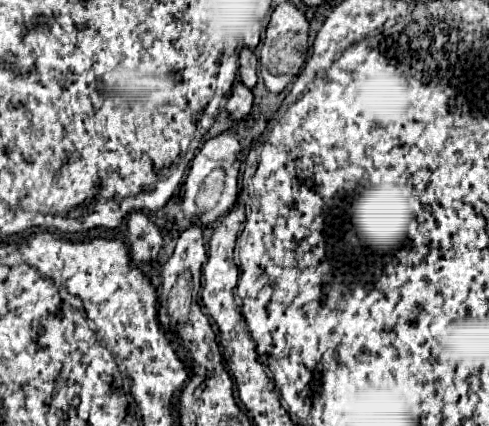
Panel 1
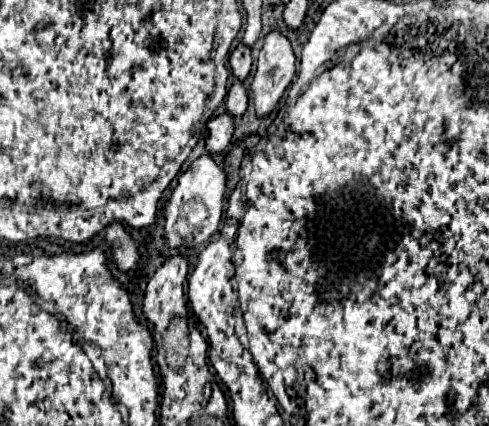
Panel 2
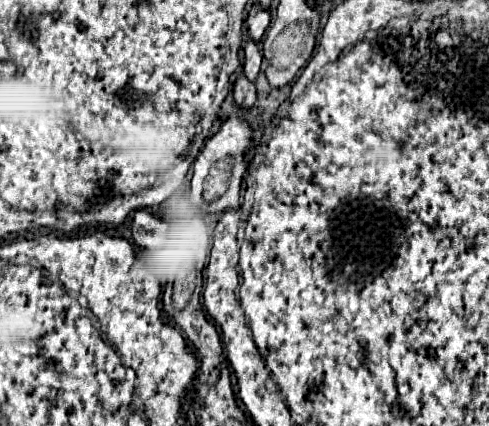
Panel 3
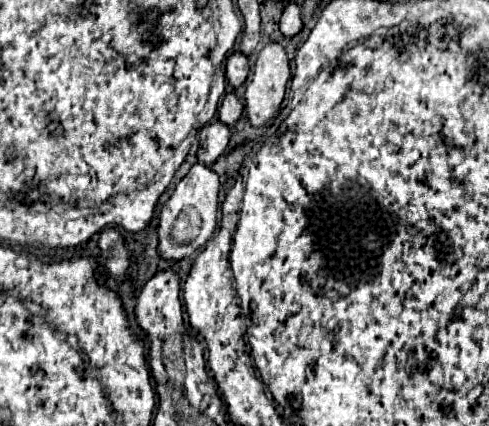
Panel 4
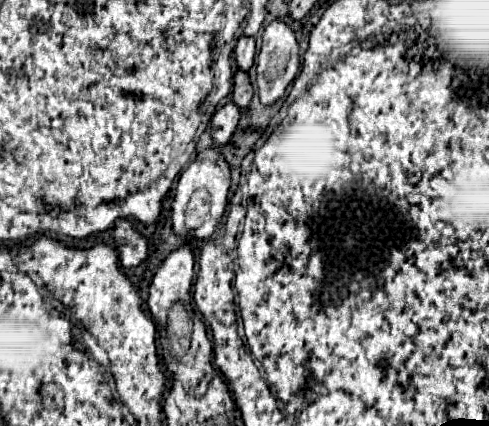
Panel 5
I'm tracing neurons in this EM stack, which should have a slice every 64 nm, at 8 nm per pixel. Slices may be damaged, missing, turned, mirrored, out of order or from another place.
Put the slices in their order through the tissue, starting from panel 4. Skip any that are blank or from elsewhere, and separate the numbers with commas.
4, 2, 5, 1, 3

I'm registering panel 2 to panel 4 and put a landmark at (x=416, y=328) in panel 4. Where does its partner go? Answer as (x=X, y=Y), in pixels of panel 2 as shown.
(x=416, y=328)

